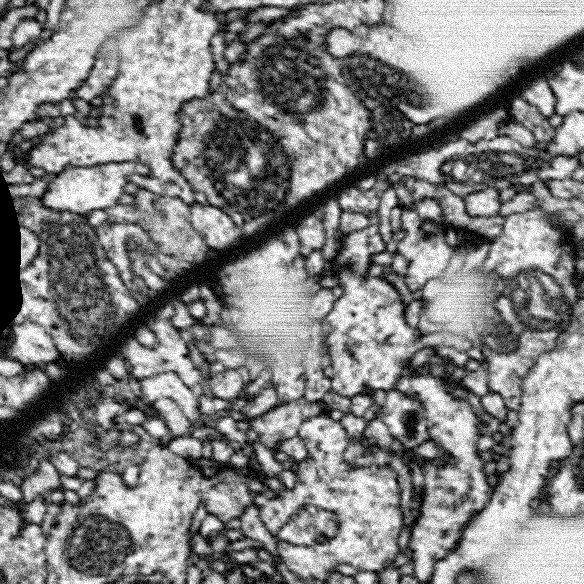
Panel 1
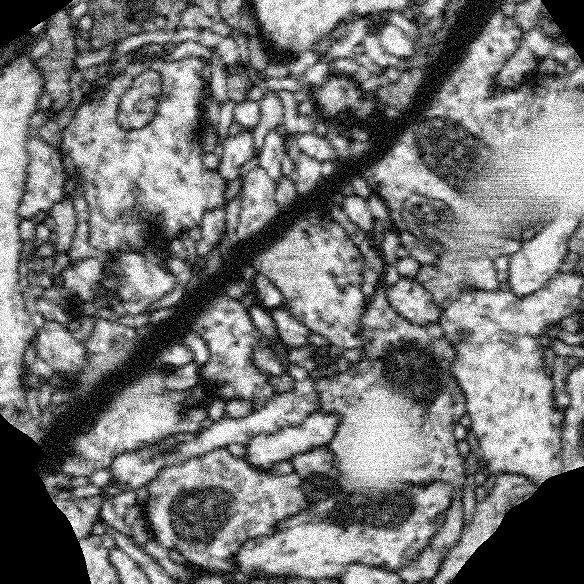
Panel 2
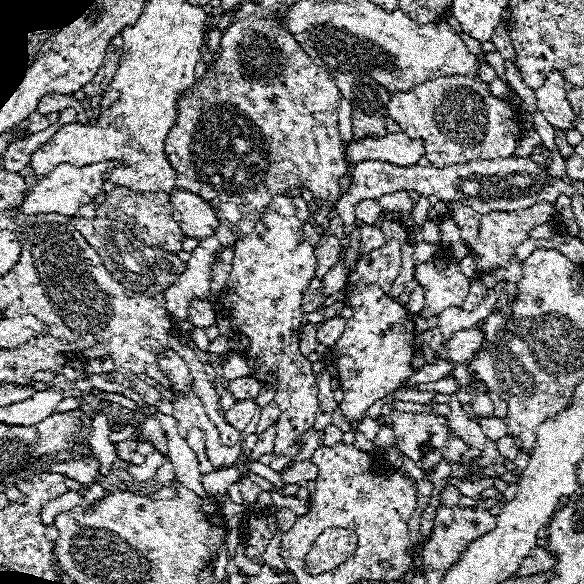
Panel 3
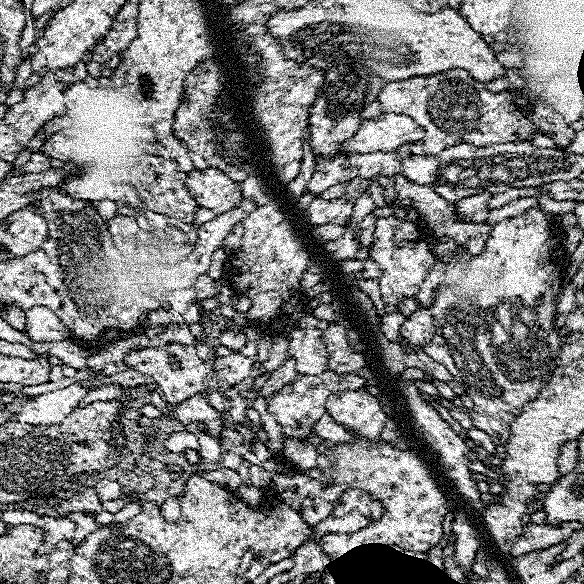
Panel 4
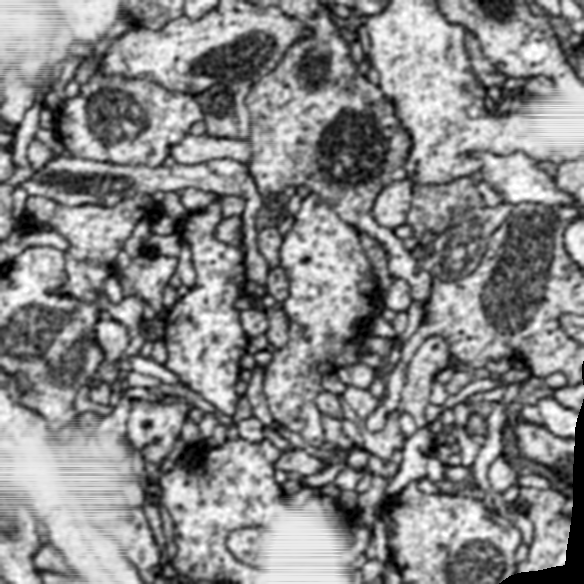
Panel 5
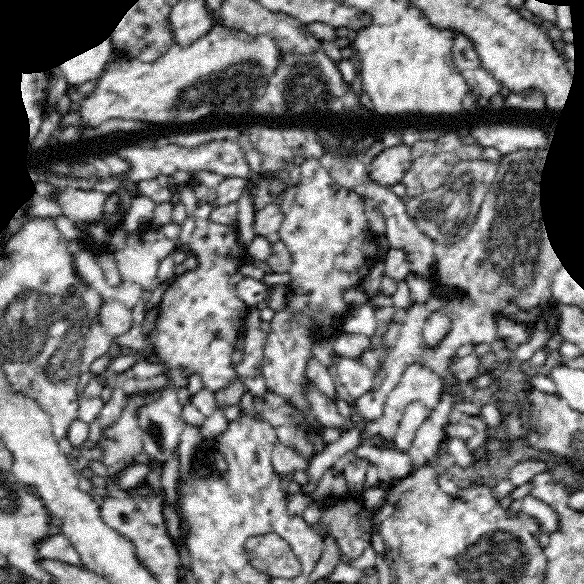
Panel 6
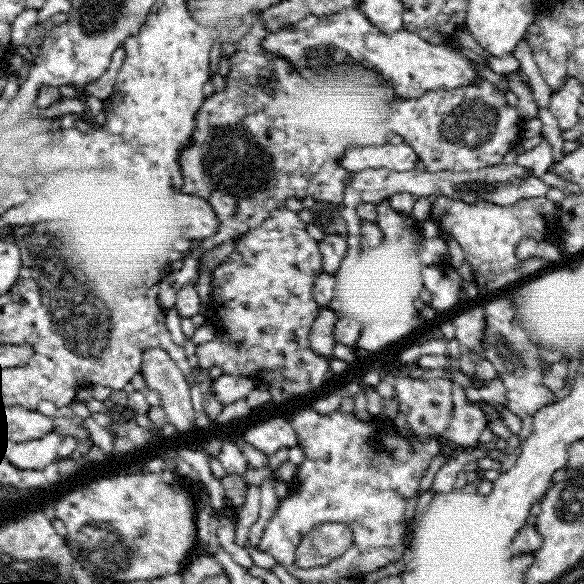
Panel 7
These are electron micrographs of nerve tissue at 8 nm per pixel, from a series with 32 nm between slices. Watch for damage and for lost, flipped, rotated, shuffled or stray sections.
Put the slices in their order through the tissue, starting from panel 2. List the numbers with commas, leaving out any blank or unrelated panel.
2, 7, 5, 3, 6, 1, 4

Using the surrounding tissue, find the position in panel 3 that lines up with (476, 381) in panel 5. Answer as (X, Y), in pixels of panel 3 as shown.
(123, 385)

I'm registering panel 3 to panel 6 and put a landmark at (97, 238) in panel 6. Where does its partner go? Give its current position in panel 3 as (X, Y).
(491, 262)

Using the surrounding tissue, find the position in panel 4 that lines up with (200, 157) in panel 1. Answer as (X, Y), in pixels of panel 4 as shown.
(206, 120)

